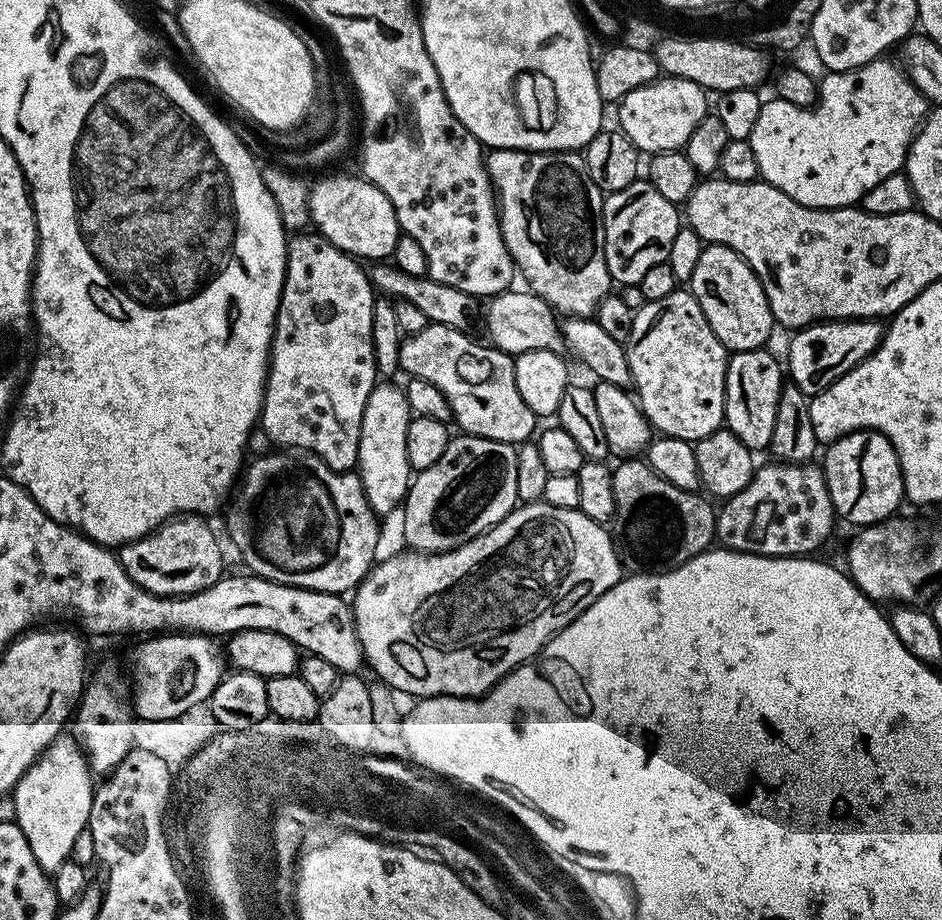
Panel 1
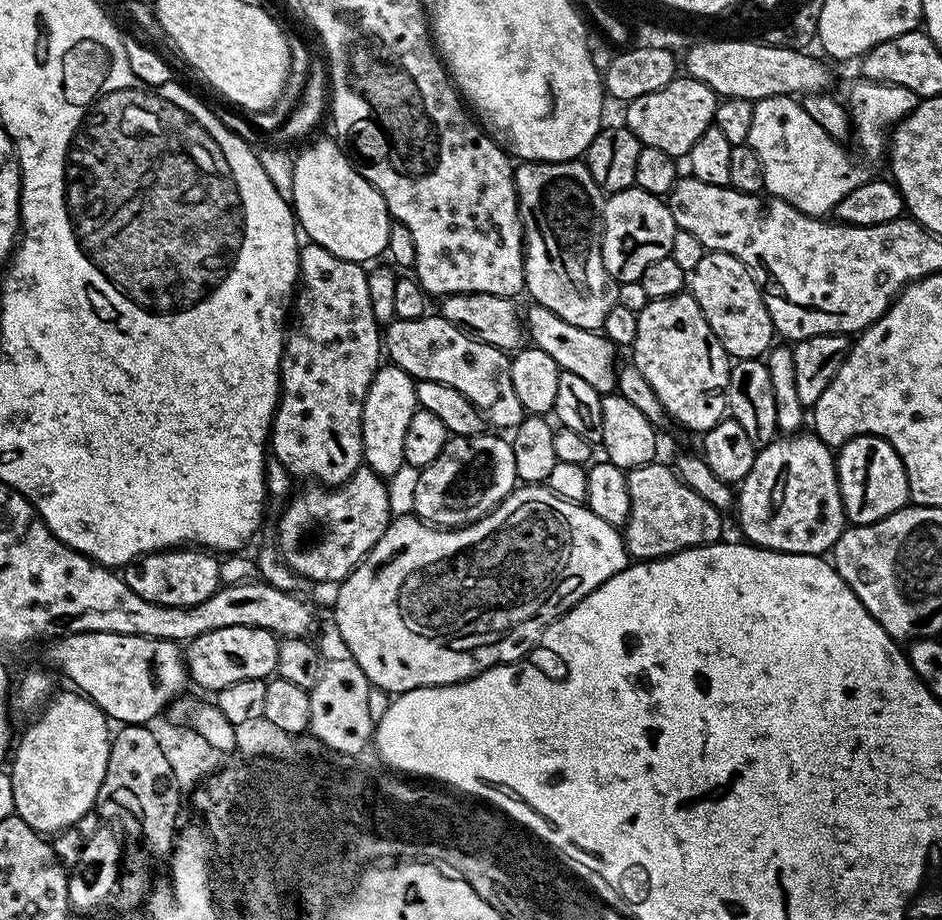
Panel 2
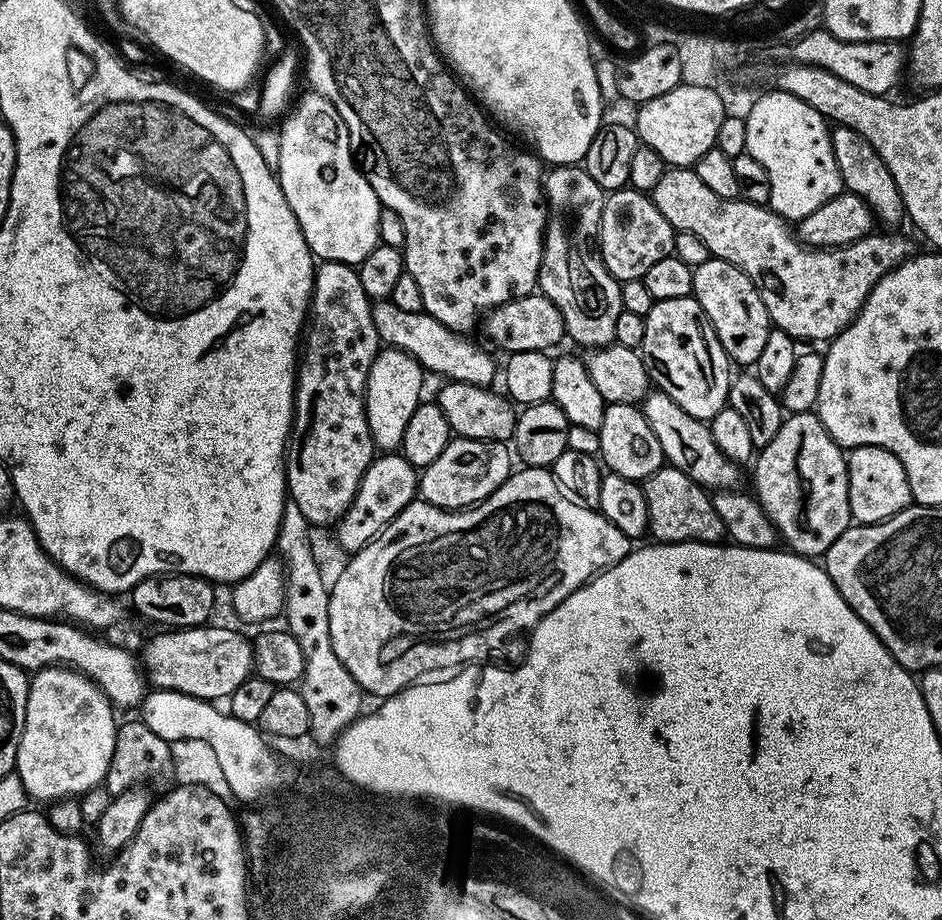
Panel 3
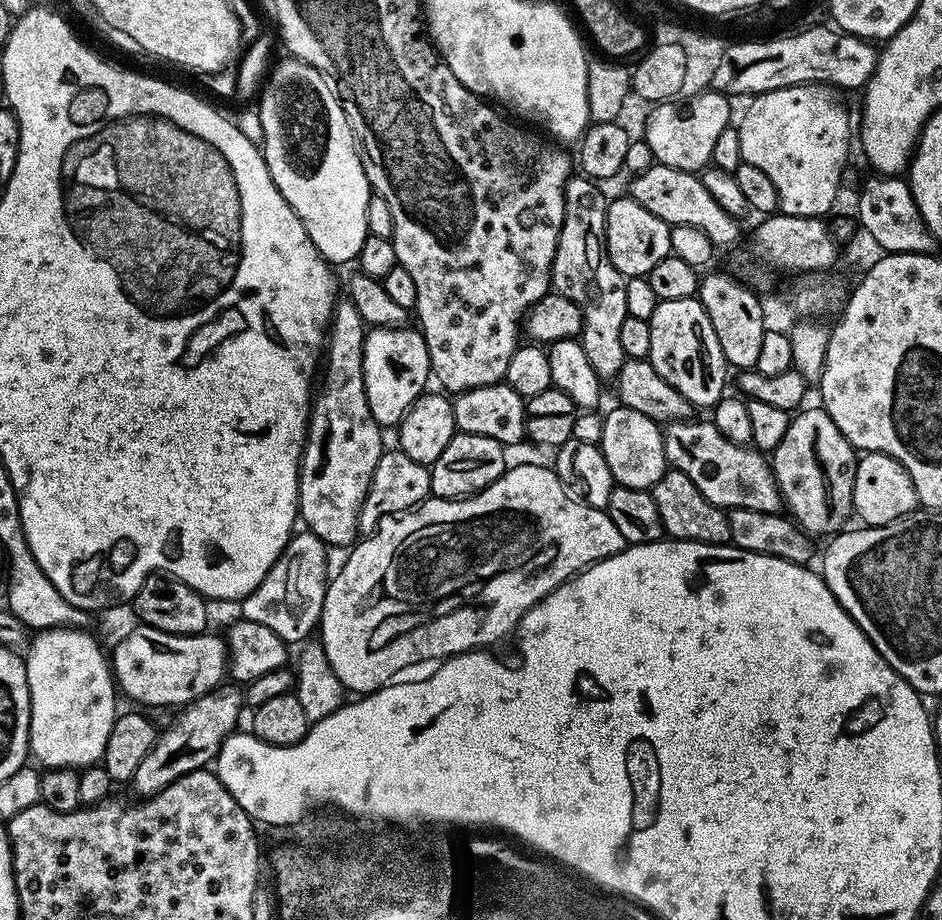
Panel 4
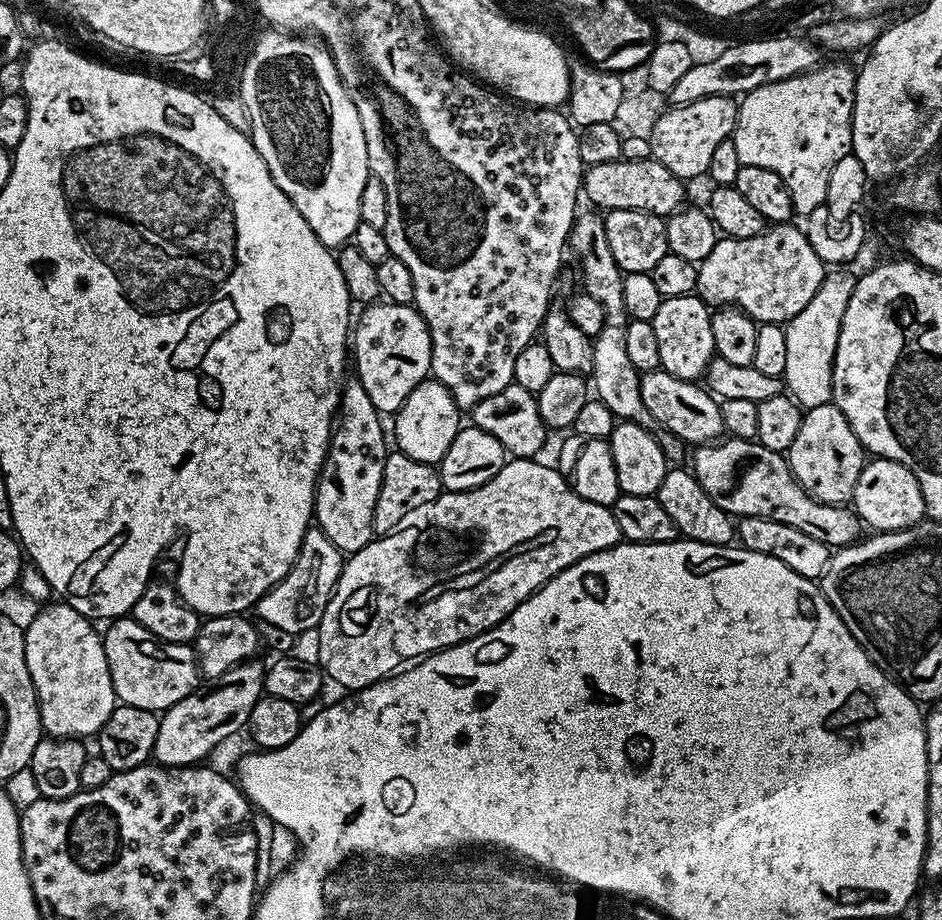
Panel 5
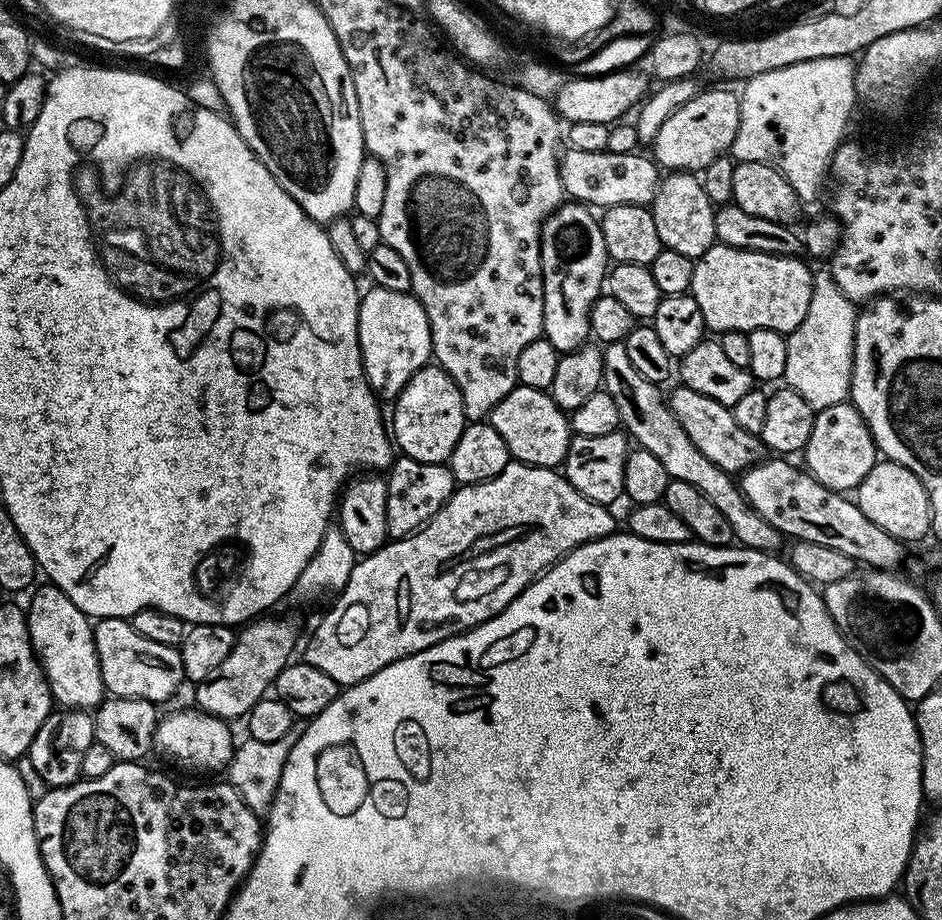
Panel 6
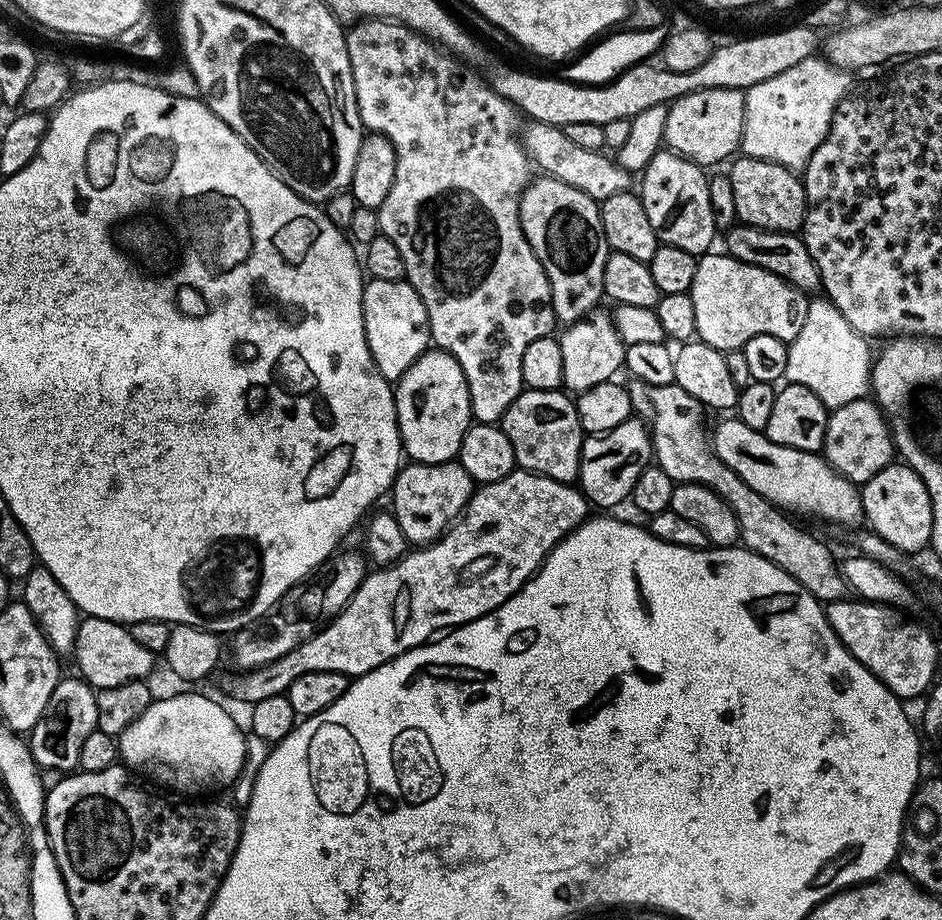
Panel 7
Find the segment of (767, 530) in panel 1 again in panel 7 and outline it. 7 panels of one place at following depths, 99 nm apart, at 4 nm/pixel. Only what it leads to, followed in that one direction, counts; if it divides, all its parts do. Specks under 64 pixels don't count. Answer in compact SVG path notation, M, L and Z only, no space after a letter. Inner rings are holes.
M863 398L829 411L822 455L835 472L857 486L863 486L887 464L893 463L892 434L888 431L888 422L875 399Z

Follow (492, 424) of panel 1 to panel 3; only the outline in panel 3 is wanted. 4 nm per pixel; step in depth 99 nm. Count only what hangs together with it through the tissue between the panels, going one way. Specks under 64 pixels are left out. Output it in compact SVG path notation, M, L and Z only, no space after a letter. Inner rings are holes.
M376 302L372 305L374 330L378 330L381 345L397 348L416 359L421 368L429 373L437 372L445 381L457 380L463 384L491 385L492 379L498 376L498 360L484 348L479 348L467 335L453 332L442 326L428 312L410 313L391 302Z

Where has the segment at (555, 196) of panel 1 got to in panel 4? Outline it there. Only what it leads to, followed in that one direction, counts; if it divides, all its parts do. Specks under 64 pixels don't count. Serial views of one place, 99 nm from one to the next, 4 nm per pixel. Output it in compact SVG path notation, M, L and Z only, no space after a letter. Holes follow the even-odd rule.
M583 174L569 179L564 188L564 221L552 263L553 289L573 300L584 314L582 343L590 366L601 381L615 381L625 362L622 350L622 322L626 322L626 286L628 280L608 261L604 245L604 223L610 203L599 183Z

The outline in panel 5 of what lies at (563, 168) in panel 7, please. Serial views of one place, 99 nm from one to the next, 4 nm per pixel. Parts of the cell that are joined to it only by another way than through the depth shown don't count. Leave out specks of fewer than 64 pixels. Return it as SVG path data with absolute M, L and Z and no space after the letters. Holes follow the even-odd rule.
M654 159L625 160L587 165L582 181L583 195L588 195L589 205L600 210L642 210L667 218L685 203L685 181L679 180L662 162Z

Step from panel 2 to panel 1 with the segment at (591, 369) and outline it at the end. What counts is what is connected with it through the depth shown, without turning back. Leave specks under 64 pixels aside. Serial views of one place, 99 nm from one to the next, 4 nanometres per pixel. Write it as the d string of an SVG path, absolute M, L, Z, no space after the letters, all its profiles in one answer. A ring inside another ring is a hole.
M509 290L493 296L487 301L488 309L484 312L484 324L488 327L487 339L491 347L499 348L515 358L530 350L550 350L563 353L566 345L561 325L556 324L557 313L542 297L531 290L516 292Z

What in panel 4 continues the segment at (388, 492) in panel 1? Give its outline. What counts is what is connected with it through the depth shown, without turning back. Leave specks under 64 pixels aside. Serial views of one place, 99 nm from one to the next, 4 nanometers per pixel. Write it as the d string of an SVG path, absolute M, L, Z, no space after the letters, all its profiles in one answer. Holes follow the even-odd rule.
M415 327L372 328L364 337L362 370L370 414L374 414L381 429L389 430L395 429L415 400L424 395L430 384L432 363L424 337Z

